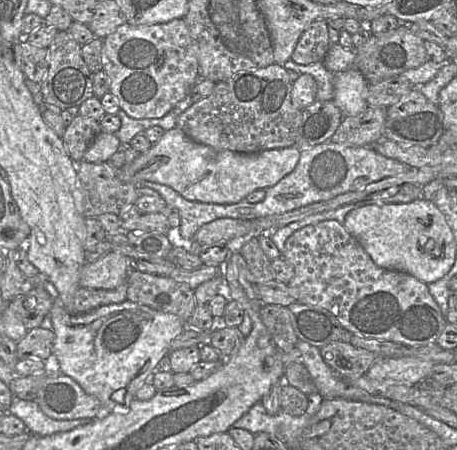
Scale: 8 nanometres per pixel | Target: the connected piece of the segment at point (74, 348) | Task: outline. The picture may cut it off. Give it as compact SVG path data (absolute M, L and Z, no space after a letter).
M41 273L32 276L32 279L35 279L35 286L44 287L54 299L49 315L55 333L53 355L59 363L60 373L73 378L85 392L100 401L102 408L96 415L97 419L112 413L125 413L139 387L145 384L146 377L153 373L159 361L168 355L170 344L184 331L186 324L175 314L157 311L130 300L73 315L64 309L53 285Z

